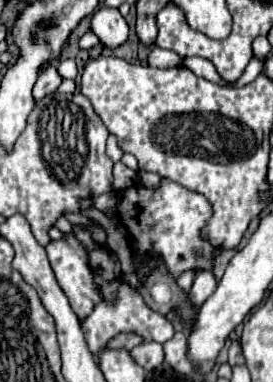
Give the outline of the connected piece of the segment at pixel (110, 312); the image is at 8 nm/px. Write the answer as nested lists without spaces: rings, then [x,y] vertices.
[[[121,283],[119,291],[117,291],[115,305],[109,305],[107,301],[103,301],[93,309],[93,313],[83,321],[83,331],[85,331],[85,341],[91,349],[91,353],[99,353],[119,333],[137,333],[145,341],[157,341],[157,343],[165,343],[175,333],[171,321],[167,317],[151,311],[145,305],[143,297],[135,289],[131,289],[127,283]]]

